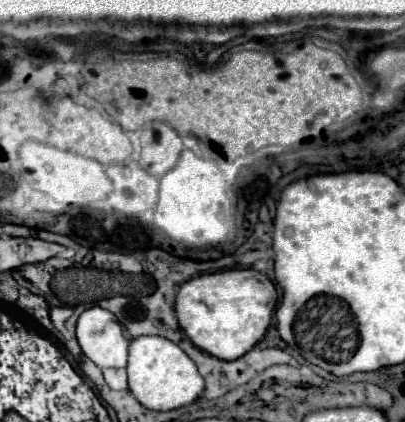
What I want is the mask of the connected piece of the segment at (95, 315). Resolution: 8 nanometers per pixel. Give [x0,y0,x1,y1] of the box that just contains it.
[76,307,130,369]

